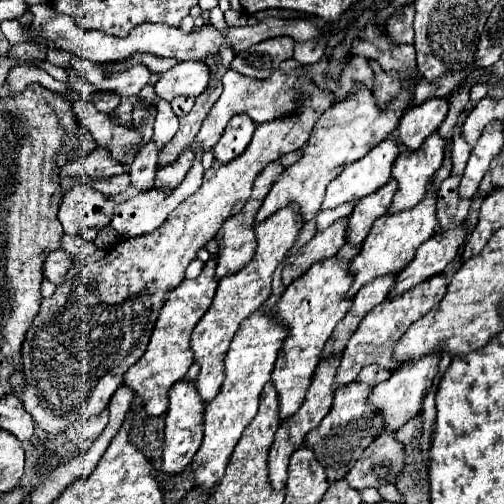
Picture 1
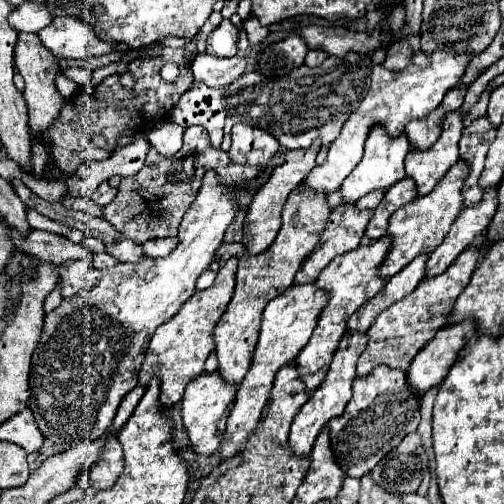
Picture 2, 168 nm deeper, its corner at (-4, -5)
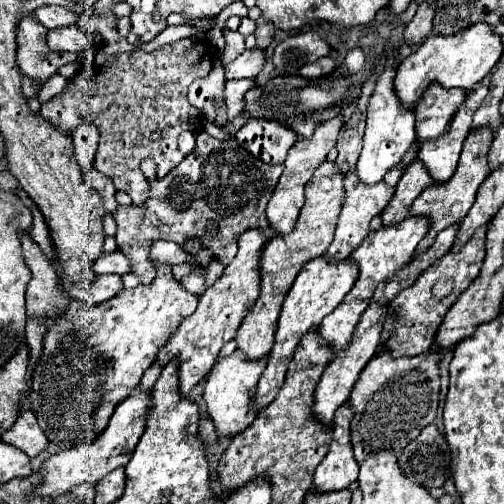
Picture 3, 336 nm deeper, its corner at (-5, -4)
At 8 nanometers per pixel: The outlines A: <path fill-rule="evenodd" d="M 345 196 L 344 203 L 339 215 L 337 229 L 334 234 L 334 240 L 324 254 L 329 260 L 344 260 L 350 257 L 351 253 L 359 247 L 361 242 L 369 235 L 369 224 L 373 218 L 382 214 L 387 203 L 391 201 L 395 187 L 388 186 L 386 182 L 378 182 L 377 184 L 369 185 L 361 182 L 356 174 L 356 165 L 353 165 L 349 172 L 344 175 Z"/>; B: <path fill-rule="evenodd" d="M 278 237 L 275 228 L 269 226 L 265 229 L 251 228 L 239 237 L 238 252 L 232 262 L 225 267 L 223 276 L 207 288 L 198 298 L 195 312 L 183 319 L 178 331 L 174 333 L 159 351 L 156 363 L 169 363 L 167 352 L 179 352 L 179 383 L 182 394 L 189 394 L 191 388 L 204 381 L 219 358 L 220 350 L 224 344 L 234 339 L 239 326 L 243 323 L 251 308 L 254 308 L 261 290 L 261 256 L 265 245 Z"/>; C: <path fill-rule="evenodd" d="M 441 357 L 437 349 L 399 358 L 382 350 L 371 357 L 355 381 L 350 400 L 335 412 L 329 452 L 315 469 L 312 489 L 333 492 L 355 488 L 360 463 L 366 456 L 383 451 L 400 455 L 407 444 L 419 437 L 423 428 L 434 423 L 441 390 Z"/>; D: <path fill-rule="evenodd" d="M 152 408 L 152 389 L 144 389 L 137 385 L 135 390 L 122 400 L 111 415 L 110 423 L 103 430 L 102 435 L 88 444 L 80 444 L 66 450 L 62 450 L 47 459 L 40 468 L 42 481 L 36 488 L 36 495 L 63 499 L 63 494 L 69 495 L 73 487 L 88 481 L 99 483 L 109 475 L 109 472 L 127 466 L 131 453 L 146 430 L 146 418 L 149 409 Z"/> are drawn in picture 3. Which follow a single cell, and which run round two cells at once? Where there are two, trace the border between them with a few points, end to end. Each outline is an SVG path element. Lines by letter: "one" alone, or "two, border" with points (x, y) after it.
A: one
B: one
C: two, border (348, 401), (353, 410), (349, 423), (350, 442), (354, 458), (359, 463)
D: one

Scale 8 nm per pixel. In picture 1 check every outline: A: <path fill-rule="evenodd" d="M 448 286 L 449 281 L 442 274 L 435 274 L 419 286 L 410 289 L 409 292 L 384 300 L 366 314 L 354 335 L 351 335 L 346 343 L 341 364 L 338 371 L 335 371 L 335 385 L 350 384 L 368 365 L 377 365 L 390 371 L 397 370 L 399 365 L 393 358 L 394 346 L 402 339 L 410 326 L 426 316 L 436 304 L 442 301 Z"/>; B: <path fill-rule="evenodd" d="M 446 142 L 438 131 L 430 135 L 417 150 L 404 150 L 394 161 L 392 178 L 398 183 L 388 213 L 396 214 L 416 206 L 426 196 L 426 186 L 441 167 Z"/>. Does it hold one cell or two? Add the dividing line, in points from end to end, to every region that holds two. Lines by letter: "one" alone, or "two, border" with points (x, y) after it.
A: one
B: one

